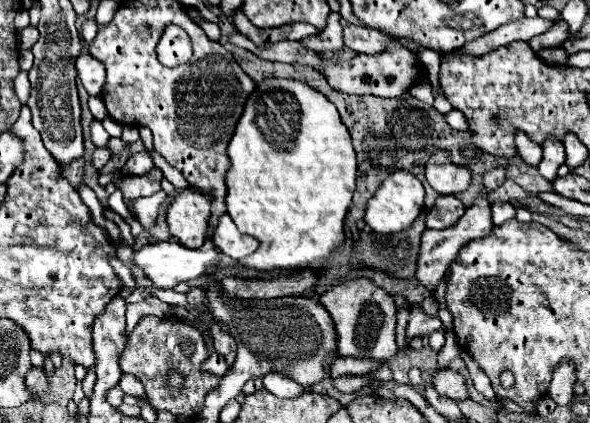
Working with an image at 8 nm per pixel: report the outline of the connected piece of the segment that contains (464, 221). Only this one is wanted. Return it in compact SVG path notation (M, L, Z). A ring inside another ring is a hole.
M478 199L474 201L474 205L470 209L466 209L466 213L462 215L462 219L458 219L452 227L436 231L436 229L426 229L422 233L422 245L420 245L420 255L418 255L418 263L416 263L416 279L422 283L427 289L434 292L438 281L442 279L442 275L446 273L448 265L456 259L456 253L460 253L460 249L478 237L486 237L492 231L492 219L490 219L490 203L486 199Z

